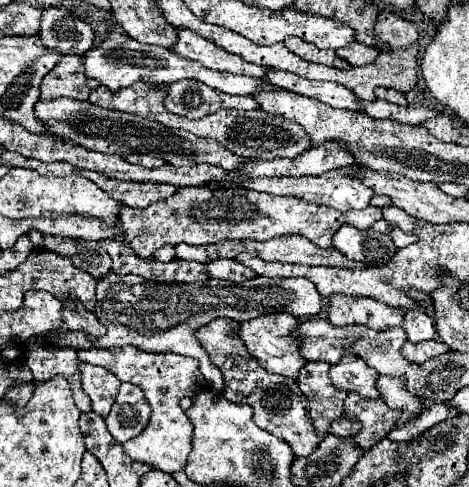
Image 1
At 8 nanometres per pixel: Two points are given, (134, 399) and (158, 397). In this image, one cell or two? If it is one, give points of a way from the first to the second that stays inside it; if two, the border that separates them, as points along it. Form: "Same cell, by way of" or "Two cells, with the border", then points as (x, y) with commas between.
Two cells, with the border (122, 383), (130, 382), (141, 388), (152, 410), (151, 419), (143, 432), (122, 445)

